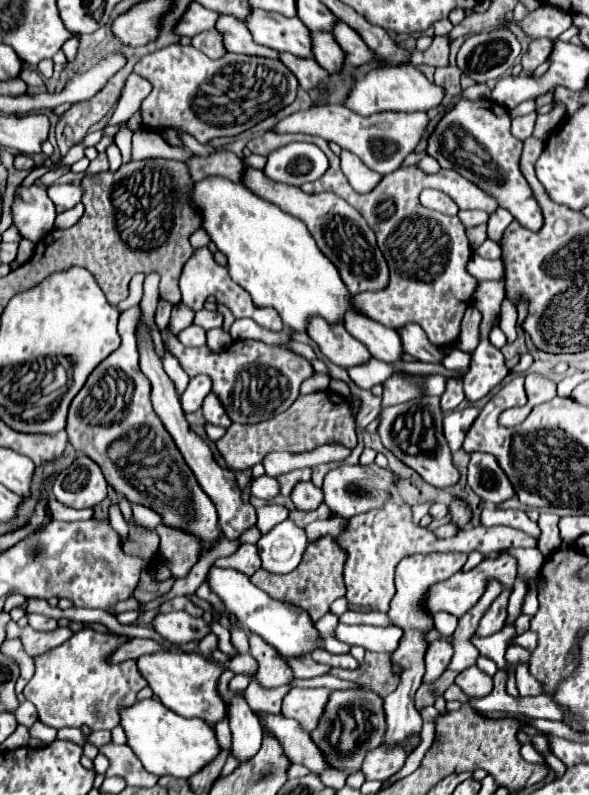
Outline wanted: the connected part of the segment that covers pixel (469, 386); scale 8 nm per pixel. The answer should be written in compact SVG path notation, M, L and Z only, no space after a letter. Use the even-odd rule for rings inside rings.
M490 323L480 325L480 343L472 355L470 369L464 375L464 393L468 401L480 401L508 375L504 355L488 341L490 329Z

